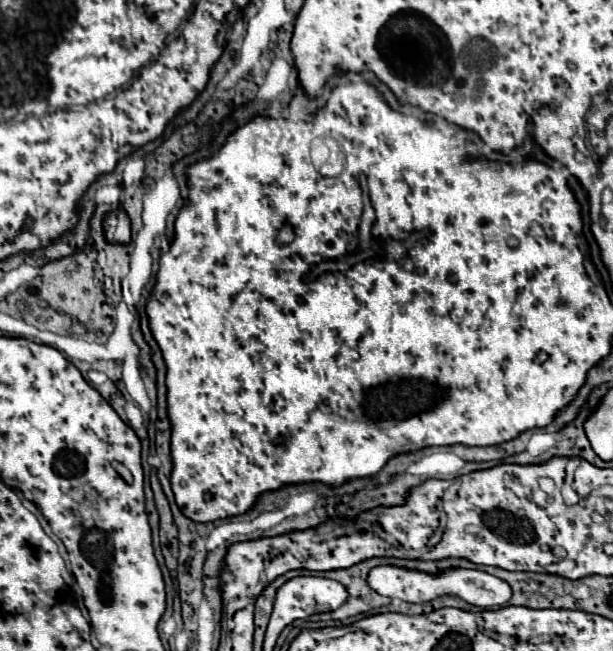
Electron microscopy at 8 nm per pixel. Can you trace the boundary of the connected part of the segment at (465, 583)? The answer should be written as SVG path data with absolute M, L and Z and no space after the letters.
M375 567L369 571L367 581L371 583L371 587L383 595L383 597L391 597L391 599L401 599L407 603L427 603L439 595L457 595L463 601L467 601L469 605L475 607L493 607L493 605L505 605L511 597L511 587L507 587L507 583L503 583L501 579L483 573L483 571L475 571L475 569L447 569L439 575L429 575L429 573L421 573L421 571L407 571L407 569L399 569L399 567Z

